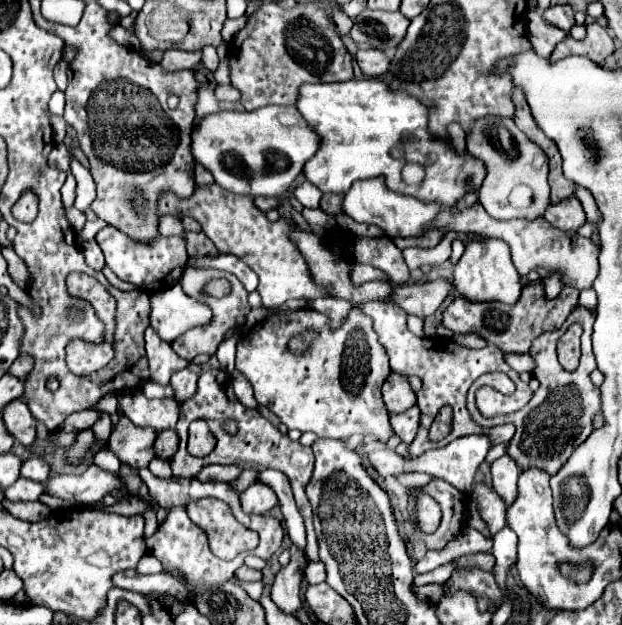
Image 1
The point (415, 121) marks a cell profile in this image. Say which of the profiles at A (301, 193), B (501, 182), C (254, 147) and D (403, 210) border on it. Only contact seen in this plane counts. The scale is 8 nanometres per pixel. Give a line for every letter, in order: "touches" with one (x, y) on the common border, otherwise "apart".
A: touches (314, 184)
B: touches (483, 163)
C: touches (314, 130)
D: touches (395, 190)

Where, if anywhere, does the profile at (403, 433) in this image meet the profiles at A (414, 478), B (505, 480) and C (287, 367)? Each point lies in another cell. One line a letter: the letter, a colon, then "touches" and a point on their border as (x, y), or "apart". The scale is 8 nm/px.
A: apart
B: apart
C: touches (390, 425)

